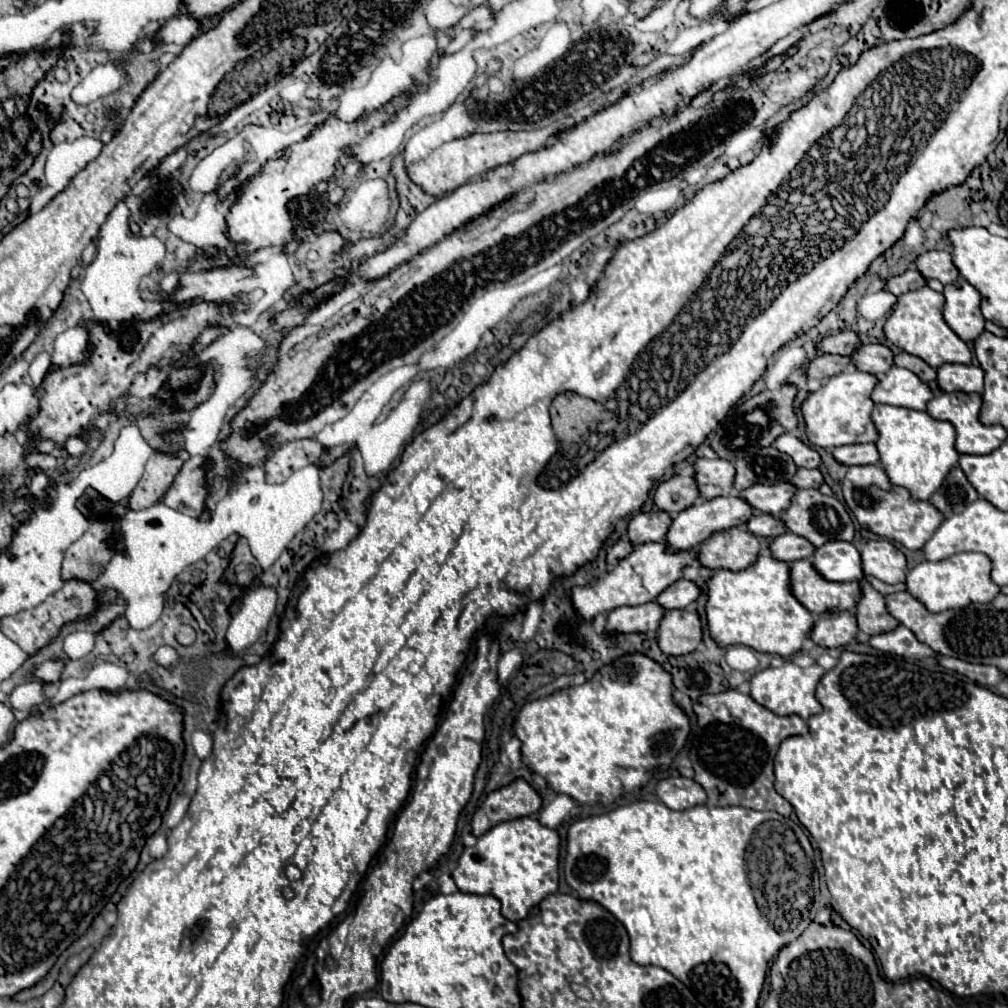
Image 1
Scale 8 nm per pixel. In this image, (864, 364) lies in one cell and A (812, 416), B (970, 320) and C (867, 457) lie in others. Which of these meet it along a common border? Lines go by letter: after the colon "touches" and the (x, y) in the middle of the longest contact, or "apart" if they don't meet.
A: touches (864, 371)
B: apart
C: apart

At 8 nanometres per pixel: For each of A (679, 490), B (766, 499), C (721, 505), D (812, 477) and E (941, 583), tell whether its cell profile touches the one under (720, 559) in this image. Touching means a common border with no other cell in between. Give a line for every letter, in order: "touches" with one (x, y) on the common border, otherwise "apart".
A: apart
B: apart
C: touches (717, 532)
D: apart
E: apart

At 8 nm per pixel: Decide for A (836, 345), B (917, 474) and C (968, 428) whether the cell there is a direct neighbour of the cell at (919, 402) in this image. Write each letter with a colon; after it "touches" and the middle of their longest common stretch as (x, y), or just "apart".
A: apart
B: touches (900, 406)
C: touches (929, 400)

